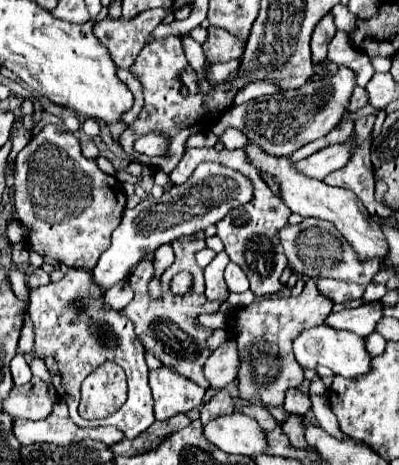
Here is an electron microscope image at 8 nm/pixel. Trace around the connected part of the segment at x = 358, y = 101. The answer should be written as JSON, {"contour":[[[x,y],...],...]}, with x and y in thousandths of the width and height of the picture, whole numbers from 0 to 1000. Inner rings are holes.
{"contour":[[[895,187],[895,191],[890,191],[890,204],[885,204],[885,213],[880,213],[880,243],[910,234],[915,226],[925,226],[925,200],[920,200],[920,191]]]}

